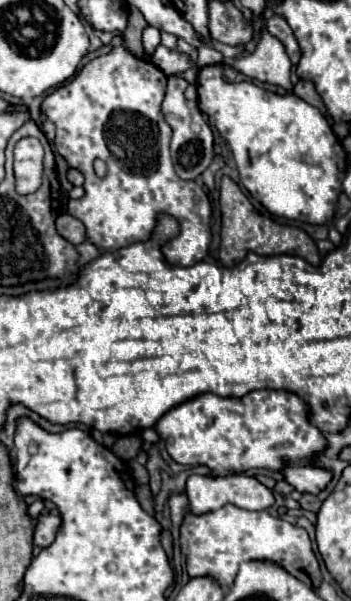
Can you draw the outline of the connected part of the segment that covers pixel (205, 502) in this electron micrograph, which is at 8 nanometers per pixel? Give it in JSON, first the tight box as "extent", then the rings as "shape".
{"extent":[186,475,274,515],"shape":[[[190,475],[186,481],[186,495],[188,495],[188,507],[194,515],[204,515],[210,511],[216,511],[224,507],[226,503],[232,503],[242,509],[262,511],[268,509],[274,503],[274,495],[268,487],[264,487],[258,479],[248,475],[228,475],[228,477],[208,477],[208,475]]]}

